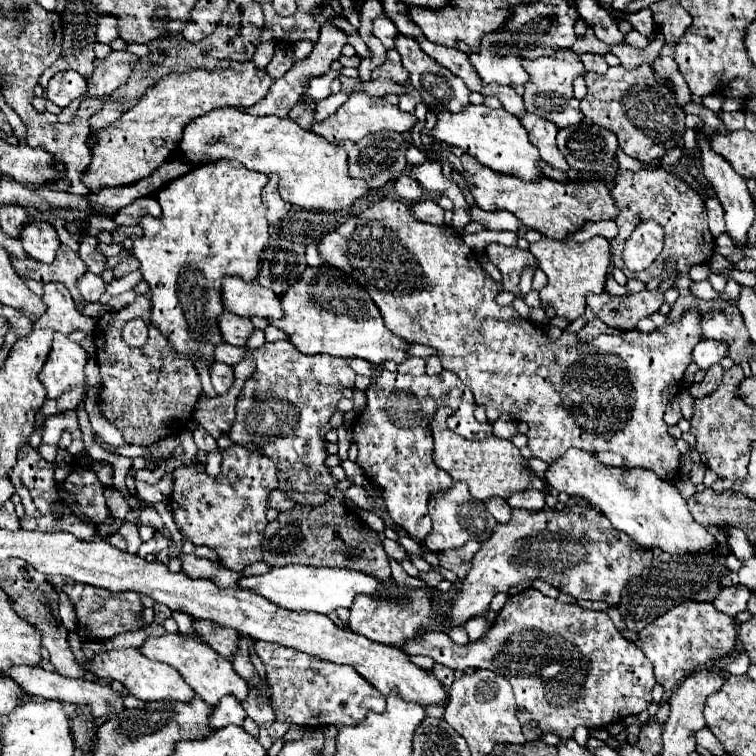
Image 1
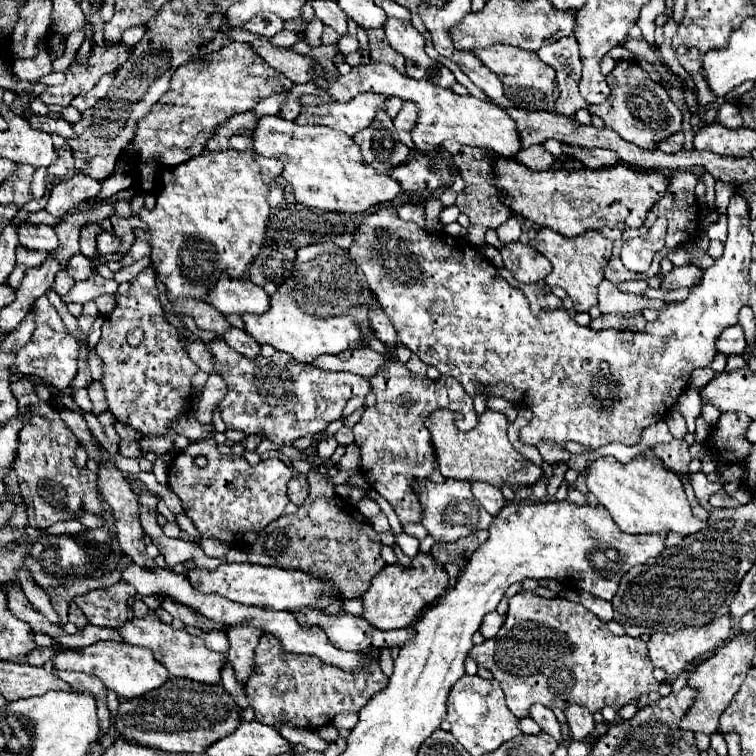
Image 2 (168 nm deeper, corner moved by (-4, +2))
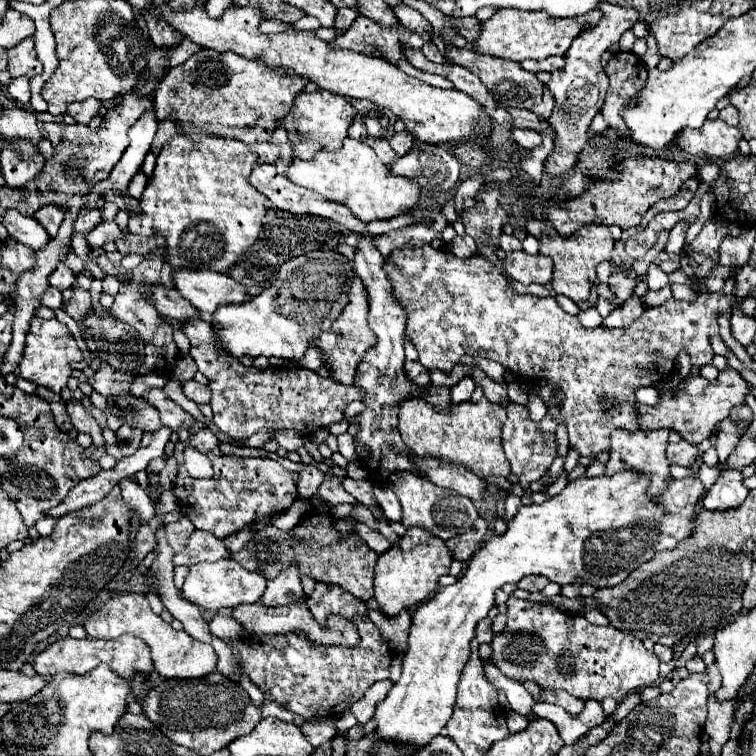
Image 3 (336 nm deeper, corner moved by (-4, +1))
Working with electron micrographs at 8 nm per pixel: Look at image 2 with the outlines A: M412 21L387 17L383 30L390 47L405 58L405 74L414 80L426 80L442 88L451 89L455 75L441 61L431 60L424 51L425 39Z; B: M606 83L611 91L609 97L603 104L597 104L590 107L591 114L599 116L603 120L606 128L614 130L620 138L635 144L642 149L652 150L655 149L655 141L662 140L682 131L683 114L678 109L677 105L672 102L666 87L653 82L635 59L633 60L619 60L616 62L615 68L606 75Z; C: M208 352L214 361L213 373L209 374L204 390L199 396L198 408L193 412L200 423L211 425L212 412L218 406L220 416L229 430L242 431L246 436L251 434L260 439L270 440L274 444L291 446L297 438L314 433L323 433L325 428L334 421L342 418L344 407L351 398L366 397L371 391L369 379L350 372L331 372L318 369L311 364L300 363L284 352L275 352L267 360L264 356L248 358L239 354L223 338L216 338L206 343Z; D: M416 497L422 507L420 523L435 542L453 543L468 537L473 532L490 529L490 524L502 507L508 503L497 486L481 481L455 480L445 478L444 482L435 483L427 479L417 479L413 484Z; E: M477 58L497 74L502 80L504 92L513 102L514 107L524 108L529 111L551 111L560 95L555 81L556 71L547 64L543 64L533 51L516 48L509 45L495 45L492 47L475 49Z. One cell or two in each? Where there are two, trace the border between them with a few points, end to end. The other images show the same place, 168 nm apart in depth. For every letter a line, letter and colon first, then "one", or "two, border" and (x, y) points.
A: one
B: one
C: two, border (213, 373), (217, 373), (223, 379), (226, 388), (224, 397), (218, 406)
D: two, border (471, 483), (471, 494), (492, 517)
E: one

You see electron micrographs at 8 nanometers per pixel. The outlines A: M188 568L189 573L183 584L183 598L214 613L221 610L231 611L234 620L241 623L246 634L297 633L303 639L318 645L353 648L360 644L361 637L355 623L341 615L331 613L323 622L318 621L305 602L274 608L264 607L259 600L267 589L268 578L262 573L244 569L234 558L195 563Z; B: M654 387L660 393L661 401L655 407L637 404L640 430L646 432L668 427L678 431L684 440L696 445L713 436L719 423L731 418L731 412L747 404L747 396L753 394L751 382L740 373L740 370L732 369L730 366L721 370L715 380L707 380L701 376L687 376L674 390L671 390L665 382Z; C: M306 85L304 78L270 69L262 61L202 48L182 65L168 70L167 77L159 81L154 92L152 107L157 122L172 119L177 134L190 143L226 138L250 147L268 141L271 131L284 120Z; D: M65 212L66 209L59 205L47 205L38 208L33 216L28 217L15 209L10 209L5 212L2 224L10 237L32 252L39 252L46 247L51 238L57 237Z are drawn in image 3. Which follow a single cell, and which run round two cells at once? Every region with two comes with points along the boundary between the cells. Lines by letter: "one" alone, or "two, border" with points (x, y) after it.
A: two, border (258, 602), (240, 604), (231, 611)
B: one
C: one
D: two, border (33, 215), (43, 226), (50, 238)

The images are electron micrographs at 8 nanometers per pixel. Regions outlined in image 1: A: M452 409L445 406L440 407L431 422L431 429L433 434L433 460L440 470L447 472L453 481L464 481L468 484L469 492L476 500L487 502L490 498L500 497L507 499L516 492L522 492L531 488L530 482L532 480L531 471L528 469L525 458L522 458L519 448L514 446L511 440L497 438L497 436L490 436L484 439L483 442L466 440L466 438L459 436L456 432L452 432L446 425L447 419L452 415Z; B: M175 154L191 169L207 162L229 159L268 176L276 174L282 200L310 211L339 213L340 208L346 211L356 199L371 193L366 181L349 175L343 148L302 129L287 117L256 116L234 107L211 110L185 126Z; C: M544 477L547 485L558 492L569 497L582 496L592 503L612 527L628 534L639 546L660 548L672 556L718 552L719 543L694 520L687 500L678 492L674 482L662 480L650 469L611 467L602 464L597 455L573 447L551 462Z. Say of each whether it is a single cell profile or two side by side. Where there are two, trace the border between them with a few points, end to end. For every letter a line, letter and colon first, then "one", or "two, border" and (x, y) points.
A: one
B: one
C: one

